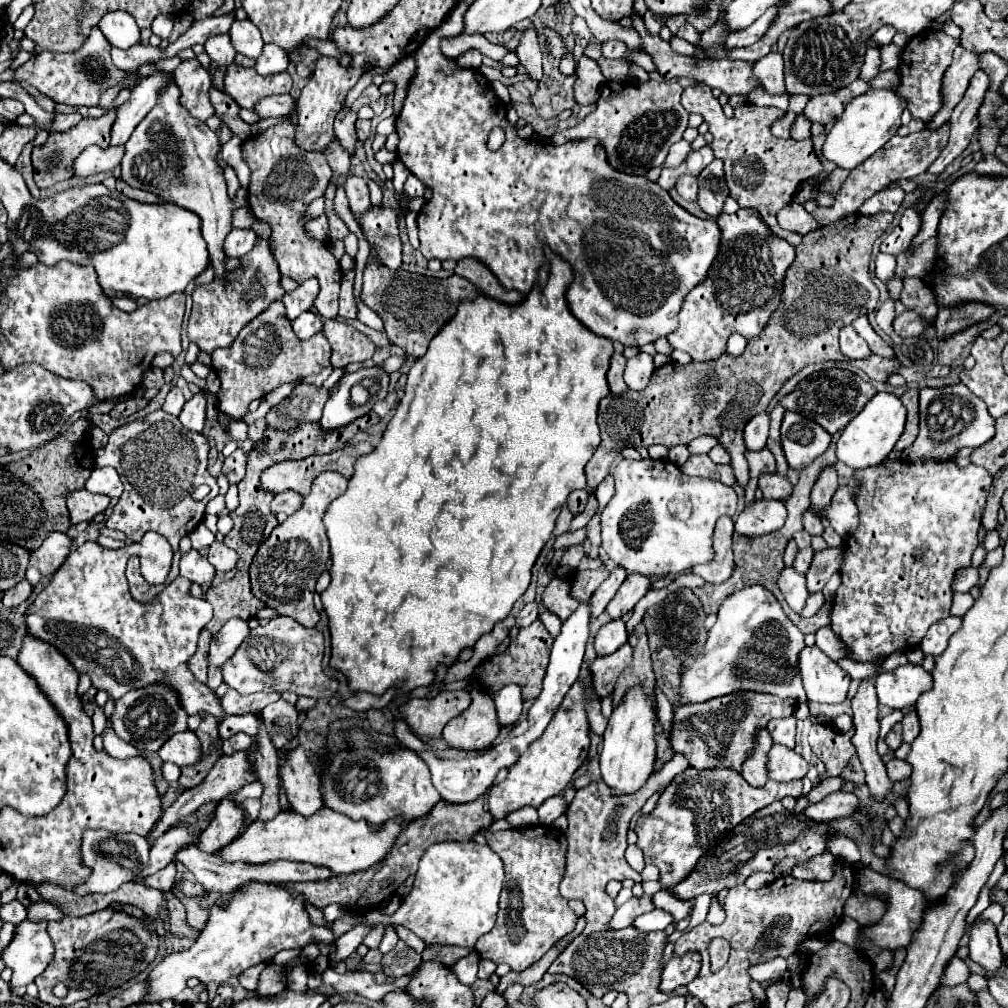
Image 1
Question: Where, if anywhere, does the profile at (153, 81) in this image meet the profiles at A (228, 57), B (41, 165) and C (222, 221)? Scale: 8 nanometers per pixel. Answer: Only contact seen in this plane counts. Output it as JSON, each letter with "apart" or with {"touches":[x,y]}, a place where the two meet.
{"A":"apart","B":{"touches":[111,127]},"C":{"touches":[148,112]}}

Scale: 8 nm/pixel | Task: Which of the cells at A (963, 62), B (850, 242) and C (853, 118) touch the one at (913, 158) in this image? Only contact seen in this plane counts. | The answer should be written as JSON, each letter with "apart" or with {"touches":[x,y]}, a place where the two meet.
{"A":{"touches":[936,128]},"B":{"touches":[838,219]},"C":{"touches":[874,153]}}

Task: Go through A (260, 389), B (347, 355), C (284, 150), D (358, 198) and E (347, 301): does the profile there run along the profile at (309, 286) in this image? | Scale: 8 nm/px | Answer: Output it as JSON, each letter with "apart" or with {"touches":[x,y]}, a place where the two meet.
{"A":{"touches":[285,310]},"B":"apart","C":{"touches":[318,289]},"D":"apart","E":"apart"}

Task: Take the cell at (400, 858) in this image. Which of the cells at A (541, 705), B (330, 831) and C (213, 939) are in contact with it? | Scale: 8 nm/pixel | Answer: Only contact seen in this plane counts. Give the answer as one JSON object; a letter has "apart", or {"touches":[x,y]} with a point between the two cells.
{"A":{"touches":[462,803]},"B":{"touches":[379,860]},"C":{"touches":[295,893]}}

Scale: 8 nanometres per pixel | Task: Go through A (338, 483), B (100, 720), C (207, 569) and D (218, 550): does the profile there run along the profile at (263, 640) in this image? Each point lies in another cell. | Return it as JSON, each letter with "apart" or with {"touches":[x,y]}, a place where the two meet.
{"A":{"touches":[297,622]},"B":"apart","C":"apart","D":"apart"}

